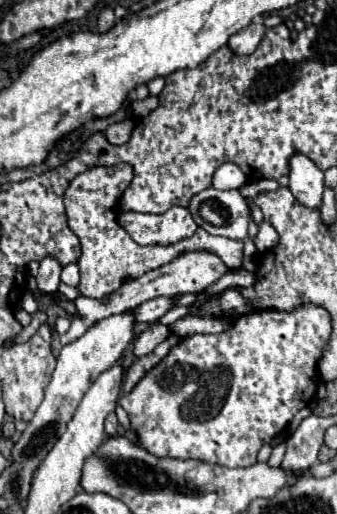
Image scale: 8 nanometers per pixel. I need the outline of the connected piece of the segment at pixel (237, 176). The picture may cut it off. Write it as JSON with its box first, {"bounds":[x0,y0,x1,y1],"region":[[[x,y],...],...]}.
{"bounds":[213,163,247,189],"region":[[[223,163],[213,175],[215,189],[239,189],[247,181],[245,173],[235,163]]]}

